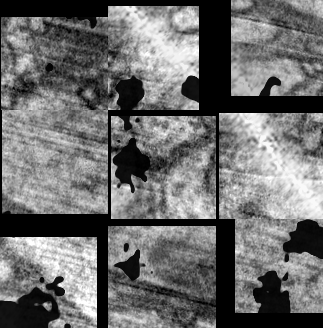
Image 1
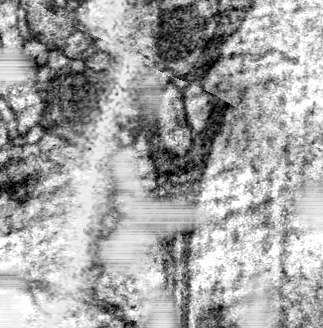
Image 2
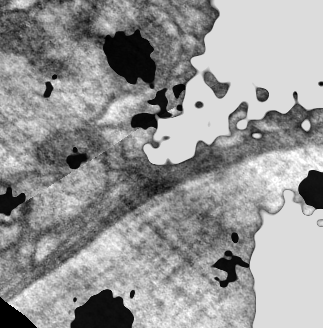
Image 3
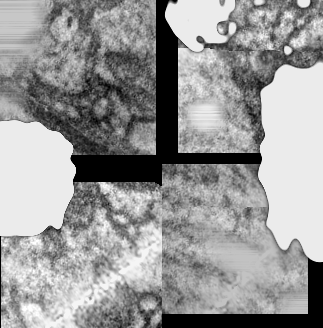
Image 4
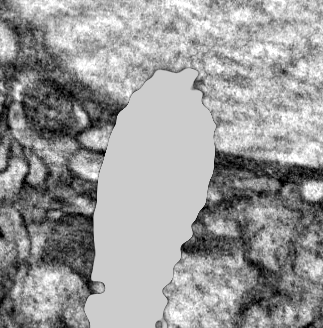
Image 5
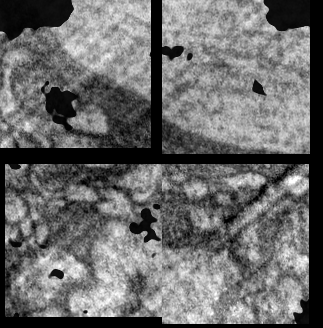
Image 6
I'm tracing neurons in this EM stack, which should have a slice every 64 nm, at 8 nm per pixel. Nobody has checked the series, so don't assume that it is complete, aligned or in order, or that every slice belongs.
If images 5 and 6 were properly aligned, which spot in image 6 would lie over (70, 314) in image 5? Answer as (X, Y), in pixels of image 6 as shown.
(75, 302)

